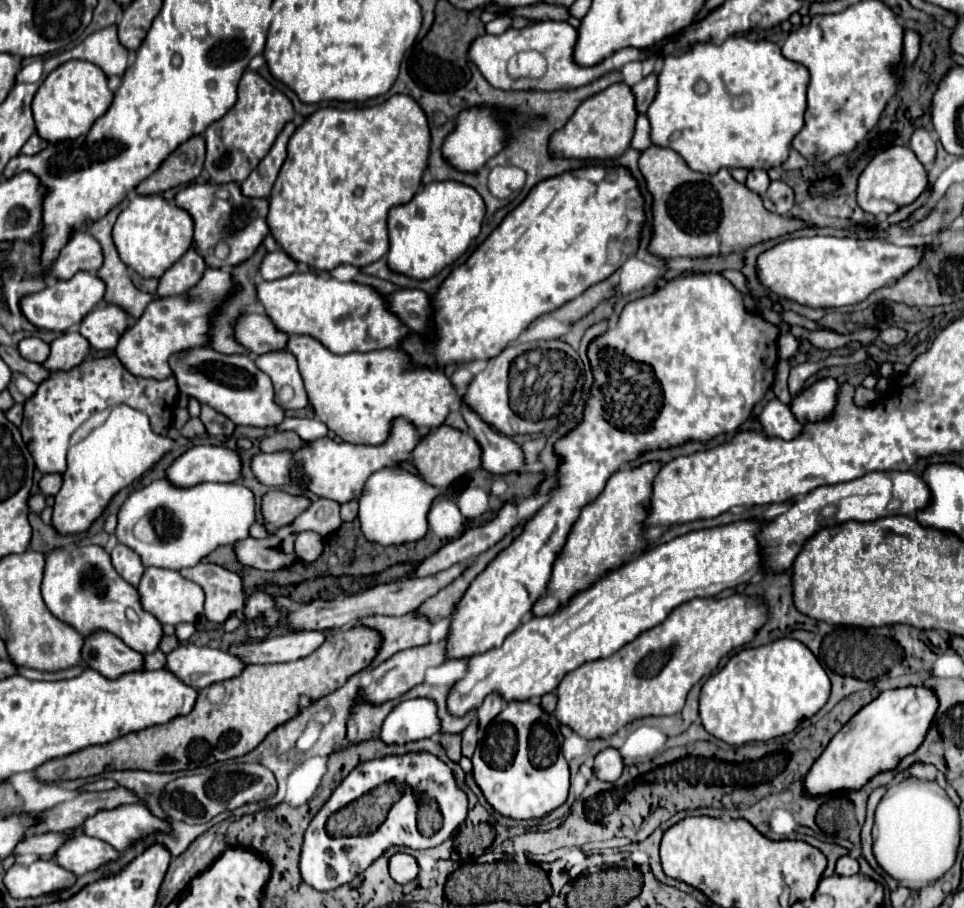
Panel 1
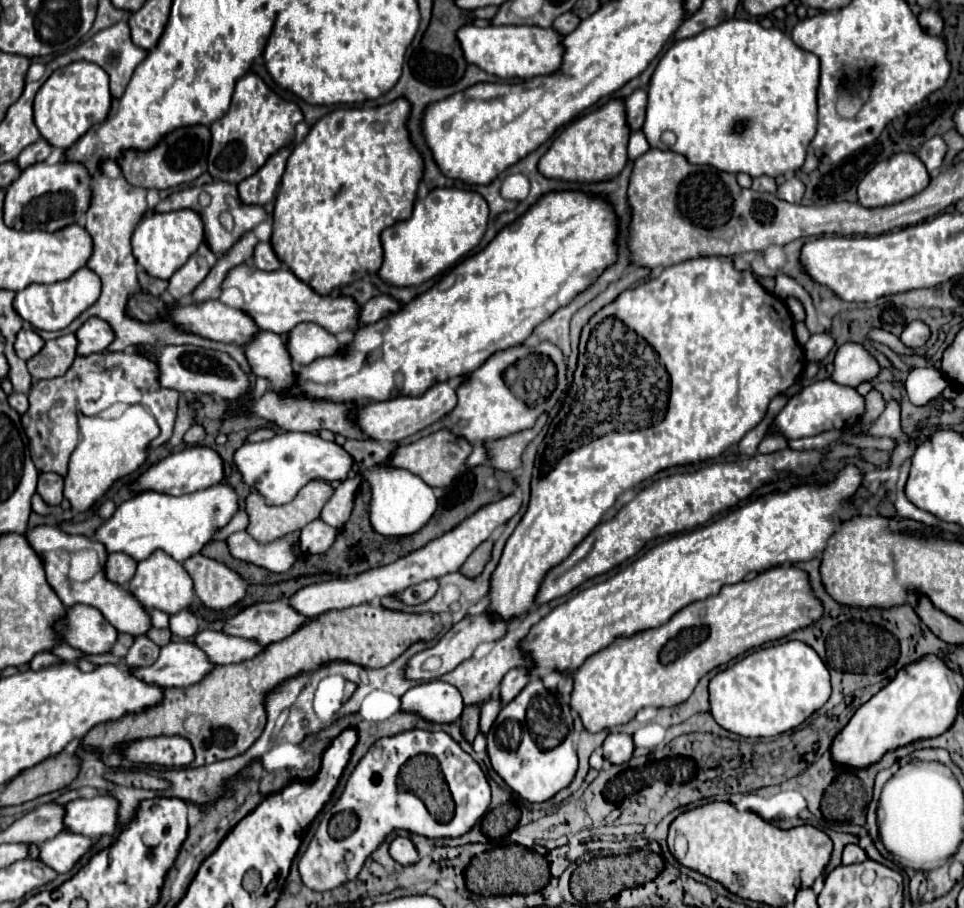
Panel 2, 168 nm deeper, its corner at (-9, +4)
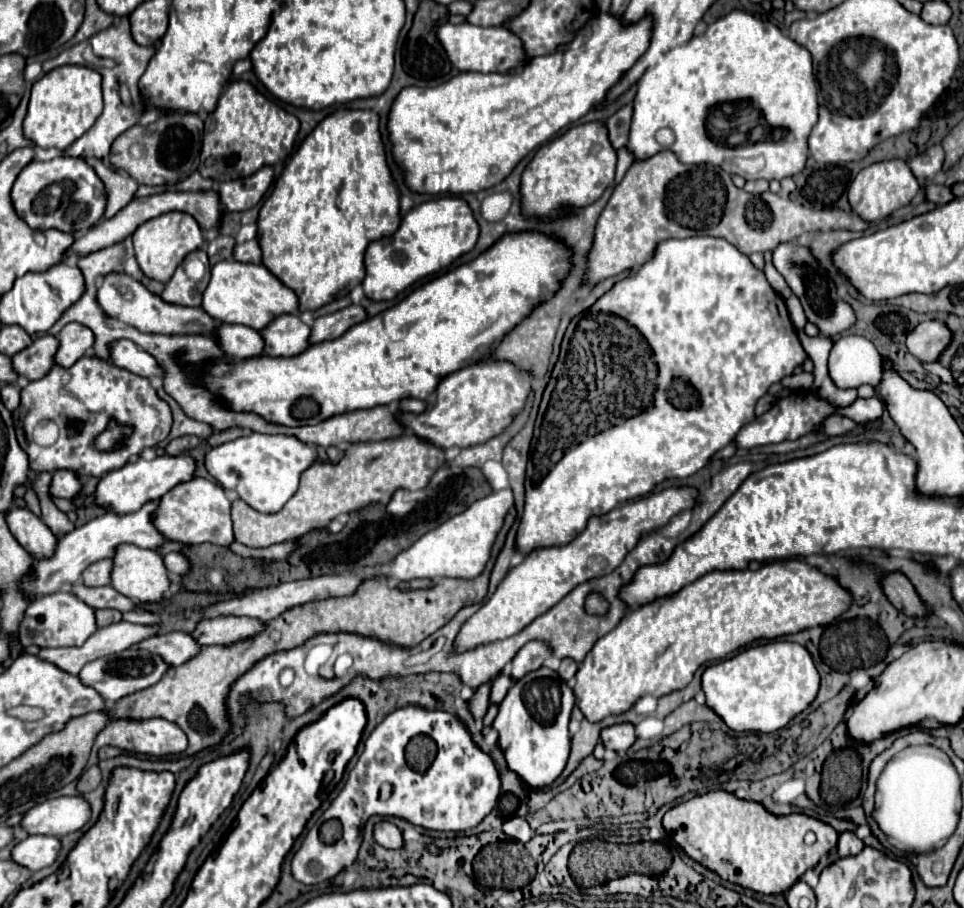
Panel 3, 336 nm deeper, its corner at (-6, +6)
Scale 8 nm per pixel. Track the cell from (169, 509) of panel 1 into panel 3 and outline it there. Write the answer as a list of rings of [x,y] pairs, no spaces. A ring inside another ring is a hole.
[[[150,500],[138,512],[130,512],[130,514],[106,512],[106,514],[90,520],[88,524],[74,528],[70,534],[60,538],[54,558],[48,558],[46,562],[34,562],[36,578],[26,578],[22,582],[22,588],[32,596],[46,596],[46,594],[58,592],[64,586],[74,584],[90,564],[102,560],[102,558],[112,558],[116,554],[118,546],[122,546],[122,544],[136,544],[140,548],[150,548],[150,550],[162,548],[164,544],[168,544],[168,540],[154,524],[158,504],[160,504],[158,500]]]

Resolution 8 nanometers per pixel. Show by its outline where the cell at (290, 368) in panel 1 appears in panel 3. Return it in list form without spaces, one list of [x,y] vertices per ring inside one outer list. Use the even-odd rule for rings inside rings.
[[[222,324],[218,328],[218,344],[224,354],[236,362],[258,358],[264,354],[264,338],[258,330],[240,324]]]

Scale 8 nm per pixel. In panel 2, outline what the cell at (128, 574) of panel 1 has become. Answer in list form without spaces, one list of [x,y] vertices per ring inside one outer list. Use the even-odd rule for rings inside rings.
[[[121,552],[109,554],[107,562],[105,562],[105,576],[113,584],[119,584],[125,588],[127,582],[135,574],[135,566],[137,566],[137,562],[133,558],[129,558],[127,554],[121,554]]]

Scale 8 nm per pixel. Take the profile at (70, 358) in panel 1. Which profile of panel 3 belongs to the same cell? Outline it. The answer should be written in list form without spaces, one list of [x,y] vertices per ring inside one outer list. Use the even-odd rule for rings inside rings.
[[[46,334],[46,336],[36,338],[26,350],[12,356],[14,370],[28,380],[44,378],[50,372],[50,368],[54,366],[54,356],[56,356],[58,346],[60,344],[56,336]]]

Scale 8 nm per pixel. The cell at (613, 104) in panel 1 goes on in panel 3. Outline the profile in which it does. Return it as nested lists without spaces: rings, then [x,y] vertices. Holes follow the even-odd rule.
[[[604,122],[572,126],[562,136],[538,148],[532,162],[522,174],[522,212],[524,216],[554,216],[560,206],[588,206],[614,182],[616,150],[610,144]]]

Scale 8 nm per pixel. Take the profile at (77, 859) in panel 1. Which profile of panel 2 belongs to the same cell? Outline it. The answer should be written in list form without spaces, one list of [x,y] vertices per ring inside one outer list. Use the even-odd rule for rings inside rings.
[[[59,832],[53,840],[39,844],[39,860],[55,872],[69,872],[91,846],[91,838],[71,832]]]

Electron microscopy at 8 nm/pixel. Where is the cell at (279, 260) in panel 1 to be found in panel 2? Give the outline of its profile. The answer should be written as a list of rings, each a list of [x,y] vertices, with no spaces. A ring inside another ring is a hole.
[[[259,242],[257,244],[257,248],[253,252],[253,262],[255,262],[255,266],[259,270],[267,270],[267,272],[279,270],[283,266],[281,260],[275,256],[275,252],[273,252],[273,248],[271,248],[269,242]]]

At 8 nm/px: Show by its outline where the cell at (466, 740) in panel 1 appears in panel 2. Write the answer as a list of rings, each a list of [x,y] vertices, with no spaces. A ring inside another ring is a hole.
[[[491,696],[489,700],[483,702],[483,706],[481,706],[481,732],[485,732],[485,734],[489,732],[489,728],[495,722],[499,710],[501,710],[499,696]]]

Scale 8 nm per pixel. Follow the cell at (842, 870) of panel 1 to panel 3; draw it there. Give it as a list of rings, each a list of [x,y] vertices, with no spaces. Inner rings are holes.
[[[842,832],[840,834],[840,838],[838,838],[838,854],[840,854],[840,858],[856,856],[862,848],[864,848],[864,842],[860,838],[856,838],[856,834],[852,834],[852,832]]]

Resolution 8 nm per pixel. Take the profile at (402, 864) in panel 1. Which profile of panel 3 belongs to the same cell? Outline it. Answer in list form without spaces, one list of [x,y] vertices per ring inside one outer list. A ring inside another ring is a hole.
[[[390,822],[376,824],[376,828],[374,828],[374,840],[380,846],[388,848],[388,850],[400,850],[404,846],[402,832],[394,824],[390,824]]]

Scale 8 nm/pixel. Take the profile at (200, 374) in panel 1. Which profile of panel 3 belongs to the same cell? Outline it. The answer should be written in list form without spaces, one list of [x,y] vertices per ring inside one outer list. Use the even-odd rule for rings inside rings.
[[[130,340],[112,342],[110,356],[112,356],[112,362],[116,366],[122,366],[122,368],[126,368],[142,378],[150,378],[150,376],[164,378],[166,376],[166,370],[158,364],[158,360],[152,354],[148,354],[146,350],[138,348]]]

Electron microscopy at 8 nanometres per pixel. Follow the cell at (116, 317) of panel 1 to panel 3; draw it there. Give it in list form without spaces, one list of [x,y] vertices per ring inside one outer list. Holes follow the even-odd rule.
[[[72,322],[62,328],[58,340],[60,340],[60,348],[56,354],[56,364],[70,368],[94,346],[94,332],[88,326]]]

